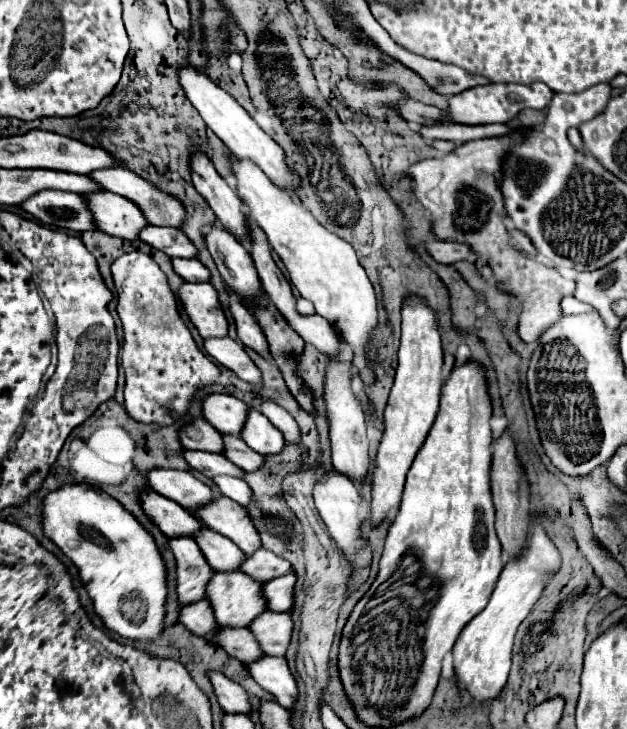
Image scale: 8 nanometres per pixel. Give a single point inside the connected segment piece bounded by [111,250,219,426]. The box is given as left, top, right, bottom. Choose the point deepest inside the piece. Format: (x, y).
(164, 368)

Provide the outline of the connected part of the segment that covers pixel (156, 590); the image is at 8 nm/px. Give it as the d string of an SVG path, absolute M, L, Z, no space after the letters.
M63 484L41 504L43 534L77 566L105 626L127 638L155 638L165 614L165 564L151 534L111 496L89 484Z

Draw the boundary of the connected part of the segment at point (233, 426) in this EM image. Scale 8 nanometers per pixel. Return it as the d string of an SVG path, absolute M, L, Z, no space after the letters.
M207 394L203 418L223 434L239 434L247 416L247 404L229 394Z

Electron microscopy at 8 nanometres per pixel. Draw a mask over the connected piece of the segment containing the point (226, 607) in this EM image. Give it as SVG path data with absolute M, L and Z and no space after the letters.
M241 570L215 572L207 586L207 598L219 626L245 628L257 614L267 610L259 580L243 574Z

